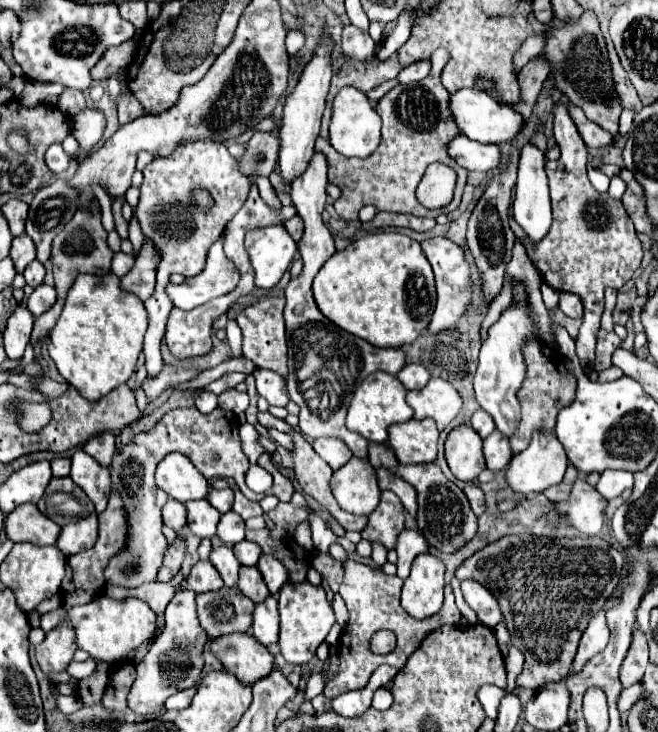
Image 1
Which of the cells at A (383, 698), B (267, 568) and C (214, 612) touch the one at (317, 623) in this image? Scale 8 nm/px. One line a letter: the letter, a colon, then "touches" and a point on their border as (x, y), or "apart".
A: apart
B: touches (281, 587)
C: apart

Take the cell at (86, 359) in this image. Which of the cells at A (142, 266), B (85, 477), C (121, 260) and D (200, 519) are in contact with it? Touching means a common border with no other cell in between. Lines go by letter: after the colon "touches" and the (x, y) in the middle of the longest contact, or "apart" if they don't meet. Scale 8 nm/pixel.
A: touches (129, 291)
B: apart
C: touches (115, 274)
D: apart

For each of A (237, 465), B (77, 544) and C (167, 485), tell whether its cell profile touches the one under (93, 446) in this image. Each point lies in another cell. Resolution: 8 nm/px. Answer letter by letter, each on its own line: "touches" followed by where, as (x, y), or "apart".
A: touches (111, 459)
B: apart
C: apart

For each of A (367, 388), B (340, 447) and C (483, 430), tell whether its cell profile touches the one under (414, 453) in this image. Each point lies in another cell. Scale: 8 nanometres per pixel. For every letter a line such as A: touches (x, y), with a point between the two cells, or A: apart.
A: touches (392, 424)
B: apart
C: apart

